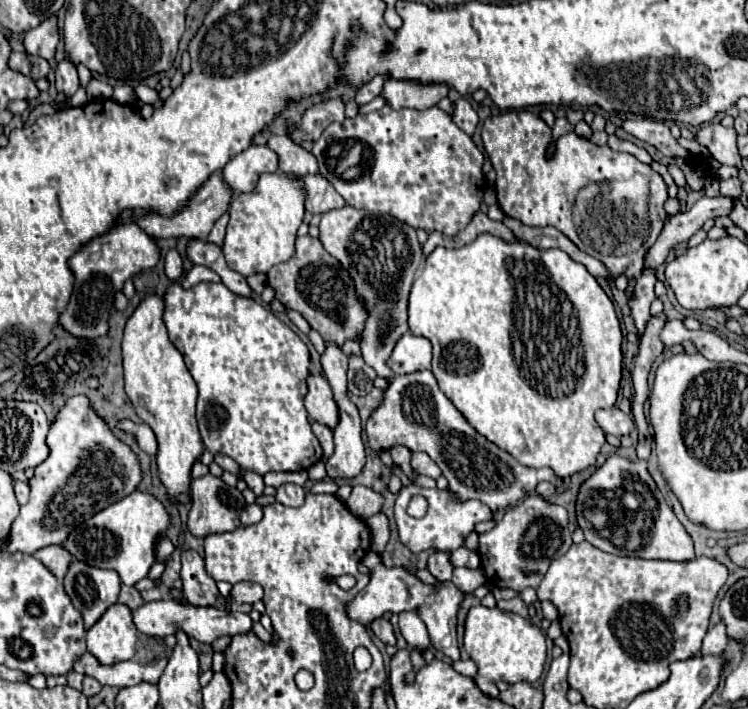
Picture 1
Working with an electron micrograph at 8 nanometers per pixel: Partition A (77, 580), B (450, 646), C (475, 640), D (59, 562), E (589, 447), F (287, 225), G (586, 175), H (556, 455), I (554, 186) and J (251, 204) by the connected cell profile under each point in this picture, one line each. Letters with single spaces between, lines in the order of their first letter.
A
B
C
D
E H
F J
G I

